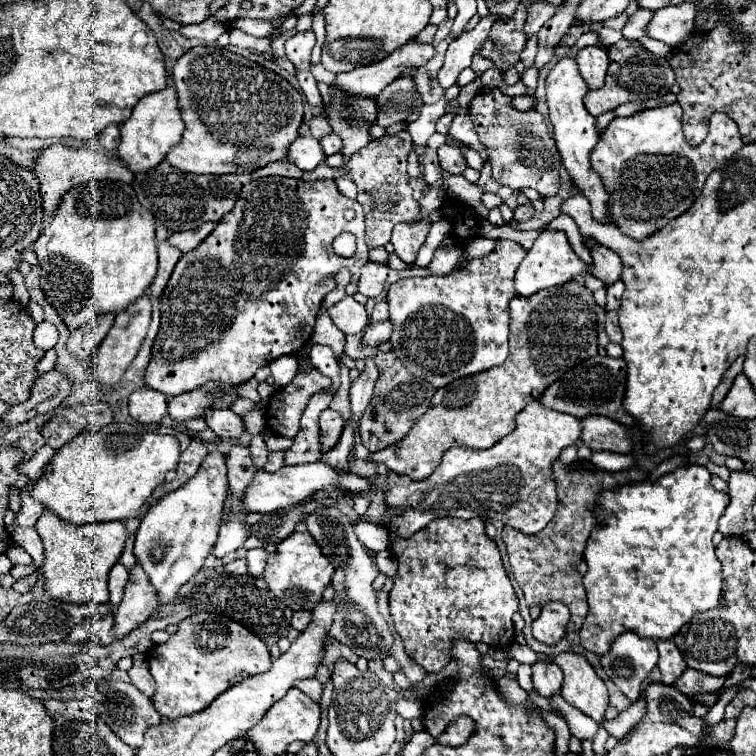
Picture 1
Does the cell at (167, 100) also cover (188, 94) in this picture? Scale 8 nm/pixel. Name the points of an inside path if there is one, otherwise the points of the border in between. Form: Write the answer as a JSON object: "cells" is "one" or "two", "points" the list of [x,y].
{"cells":"two","points":[[166,160],[169,151],[174,146],[177,146],[185,130],[185,122],[181,117],[181,110],[178,106],[177,88],[172,80]]}

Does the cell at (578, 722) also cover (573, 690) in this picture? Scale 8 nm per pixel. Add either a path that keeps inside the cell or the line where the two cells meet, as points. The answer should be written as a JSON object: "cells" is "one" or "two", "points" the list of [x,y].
{"cells":"two","points":[[560,693],[561,697],[569,705],[576,707],[579,711],[593,719],[593,721],[600,724]]}

